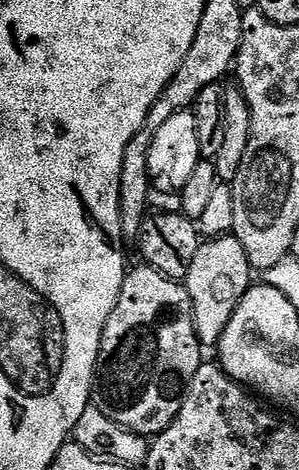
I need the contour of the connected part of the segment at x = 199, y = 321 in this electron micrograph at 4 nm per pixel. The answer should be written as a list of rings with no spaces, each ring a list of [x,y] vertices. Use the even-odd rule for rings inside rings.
[[[225,234],[218,240],[209,240],[198,243],[197,252],[189,262],[188,269],[183,277],[185,291],[189,294],[189,303],[193,316],[193,329],[197,332],[197,339],[202,345],[213,346],[220,340],[231,314],[235,310],[238,301],[251,286],[251,269],[249,266],[249,256],[246,255],[240,243],[232,234]]]

